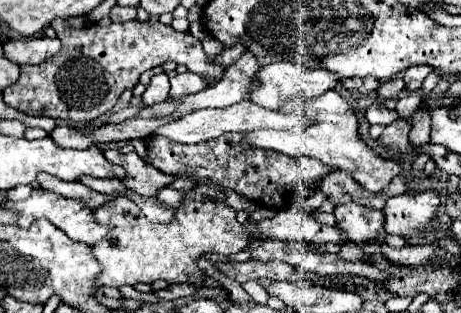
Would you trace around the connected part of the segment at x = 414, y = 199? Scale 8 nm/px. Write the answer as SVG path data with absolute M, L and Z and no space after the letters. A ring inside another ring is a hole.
M436 189L390 197L384 205L384 229L400 237L414 237L416 233L430 231L440 205L442 201Z

